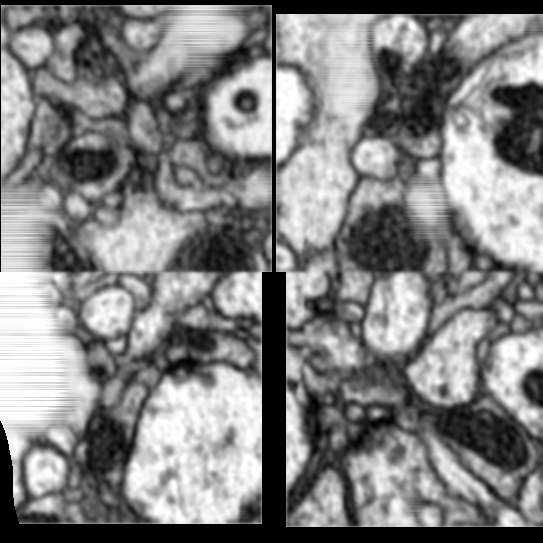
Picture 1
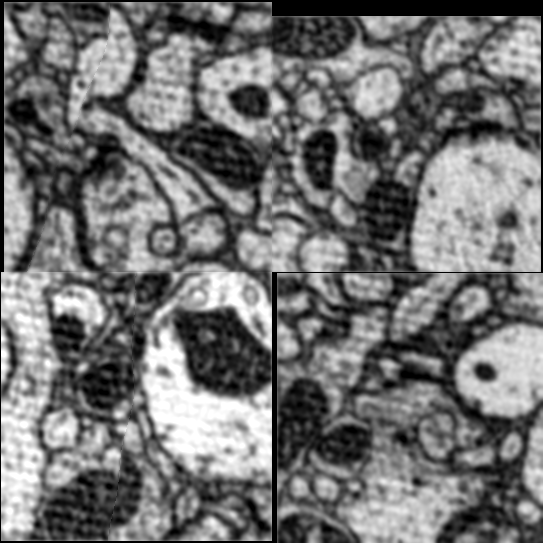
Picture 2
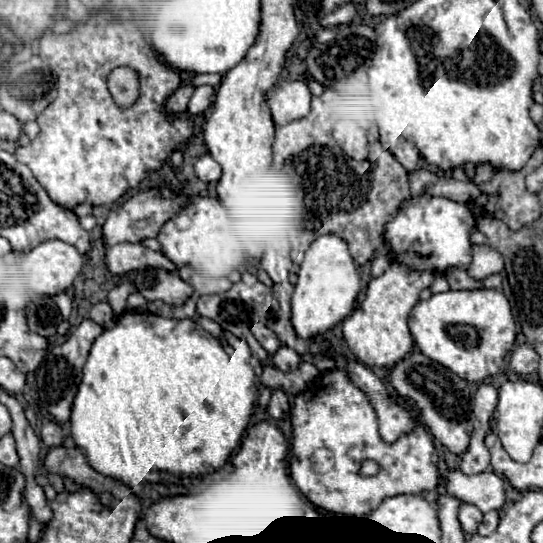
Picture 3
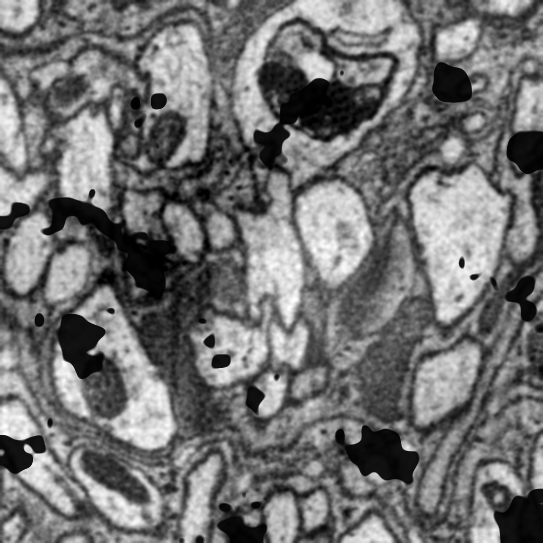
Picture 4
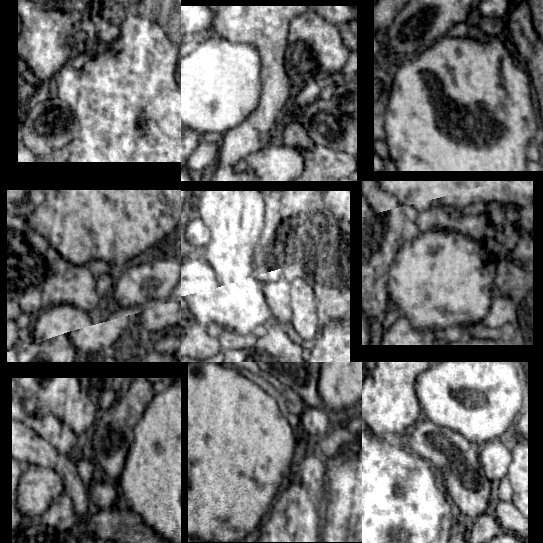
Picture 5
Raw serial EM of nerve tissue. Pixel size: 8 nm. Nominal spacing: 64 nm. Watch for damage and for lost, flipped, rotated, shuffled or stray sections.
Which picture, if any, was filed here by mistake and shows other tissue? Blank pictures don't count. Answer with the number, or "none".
4

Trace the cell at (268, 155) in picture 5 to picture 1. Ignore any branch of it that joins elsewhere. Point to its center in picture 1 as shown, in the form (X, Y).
(379, 157)

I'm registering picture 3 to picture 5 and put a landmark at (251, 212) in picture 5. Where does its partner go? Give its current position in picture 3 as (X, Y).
(260, 148)

